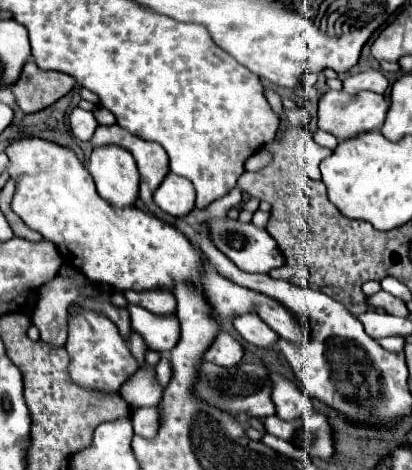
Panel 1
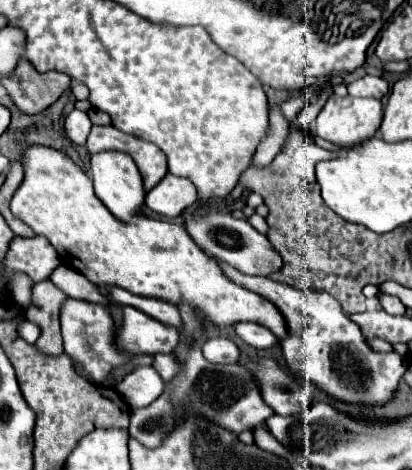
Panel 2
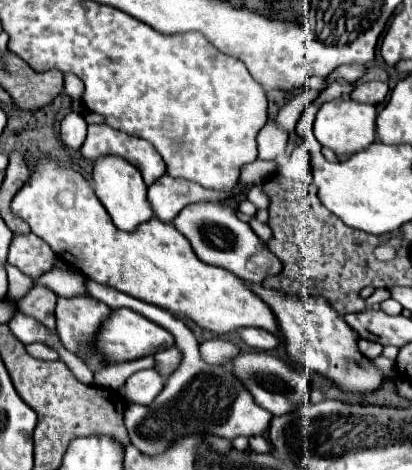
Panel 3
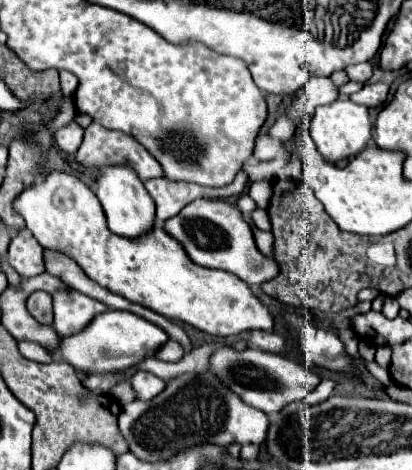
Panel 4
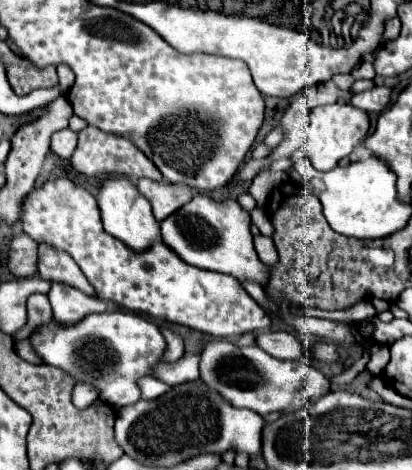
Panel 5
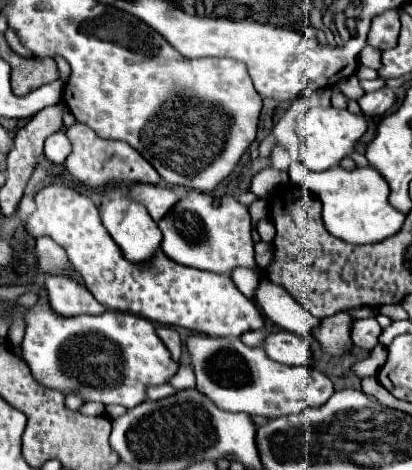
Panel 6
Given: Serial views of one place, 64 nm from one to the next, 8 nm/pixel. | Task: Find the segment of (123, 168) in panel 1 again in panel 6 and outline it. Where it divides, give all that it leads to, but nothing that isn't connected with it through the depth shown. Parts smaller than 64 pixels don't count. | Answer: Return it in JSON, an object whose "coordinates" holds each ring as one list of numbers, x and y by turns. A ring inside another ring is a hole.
{"coordinates":[[122,188,110,190,110,200,100,206,100,216,102,216,102,224,106,226,106,230,114,238,114,242,120,246,126,260,130,260,134,264,142,264,142,262,148,262,150,256,156,256,156,252,160,250,160,242,162,242,160,228,148,216,148,212,144,210,142,204,128,200,128,196]]}

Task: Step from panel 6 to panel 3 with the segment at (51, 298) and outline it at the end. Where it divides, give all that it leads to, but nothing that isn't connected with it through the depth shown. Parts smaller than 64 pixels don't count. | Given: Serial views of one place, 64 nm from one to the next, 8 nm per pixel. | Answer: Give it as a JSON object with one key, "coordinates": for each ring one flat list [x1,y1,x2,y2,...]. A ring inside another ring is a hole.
{"coordinates":[[60,296,56,304,56,332,64,348,76,352,80,344,90,342,108,312,110,308,106,304,90,296]]}

